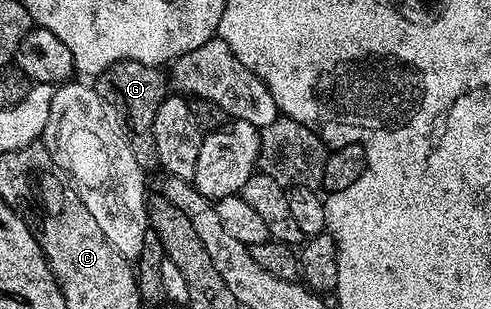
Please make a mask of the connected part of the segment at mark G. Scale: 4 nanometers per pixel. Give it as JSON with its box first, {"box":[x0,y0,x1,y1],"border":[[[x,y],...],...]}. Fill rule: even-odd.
{"box":[93,61,169,172],"border":[[[117,61],[109,65],[103,73],[96,75],[93,87],[97,95],[109,98],[123,136],[141,169],[146,172],[151,172],[153,168],[155,170],[160,162],[155,148],[153,126],[155,113],[169,94],[166,73],[160,67],[139,64],[138,61]]]}

